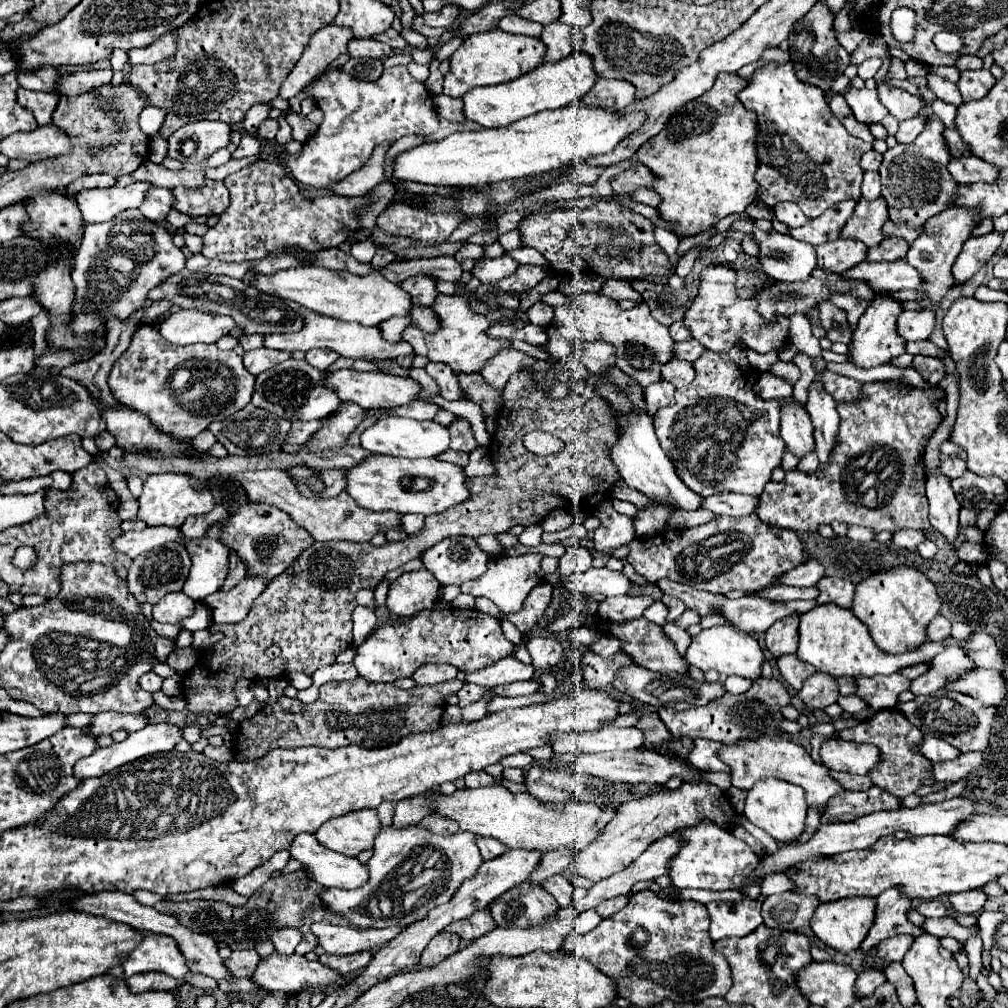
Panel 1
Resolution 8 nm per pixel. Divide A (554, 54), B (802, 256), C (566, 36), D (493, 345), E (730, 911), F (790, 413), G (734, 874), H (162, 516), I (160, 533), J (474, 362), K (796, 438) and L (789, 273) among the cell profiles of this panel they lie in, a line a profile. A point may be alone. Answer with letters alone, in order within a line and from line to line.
A C
B L
D J
E
F K
G
H
I

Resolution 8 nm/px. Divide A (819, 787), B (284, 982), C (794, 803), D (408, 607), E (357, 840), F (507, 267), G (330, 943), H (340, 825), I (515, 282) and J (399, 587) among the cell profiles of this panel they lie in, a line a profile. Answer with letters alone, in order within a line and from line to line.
A
B
C
D J
E H
F
G
I

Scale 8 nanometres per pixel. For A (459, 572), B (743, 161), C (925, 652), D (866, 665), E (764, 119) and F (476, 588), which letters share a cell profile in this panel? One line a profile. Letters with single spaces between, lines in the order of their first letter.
A
B
C D
E
F

